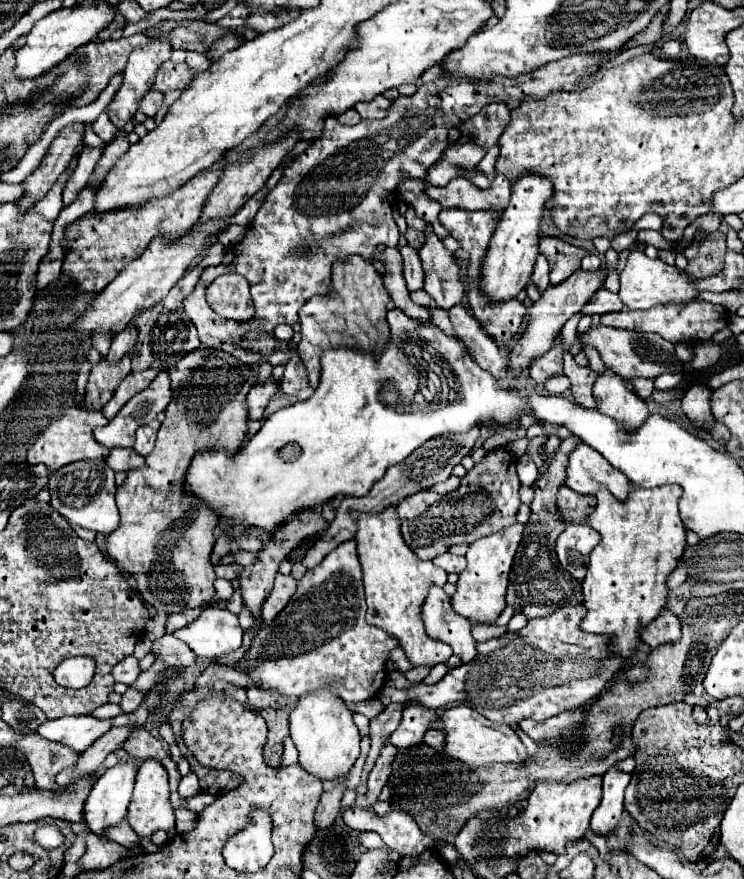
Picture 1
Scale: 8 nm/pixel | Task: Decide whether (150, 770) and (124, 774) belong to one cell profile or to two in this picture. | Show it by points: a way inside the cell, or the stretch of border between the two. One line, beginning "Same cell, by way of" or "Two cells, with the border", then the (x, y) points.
Two cells, with the border (126, 819), (128, 806), (132, 799), (135, 777), (137, 771), (139, 770), (139, 767)

